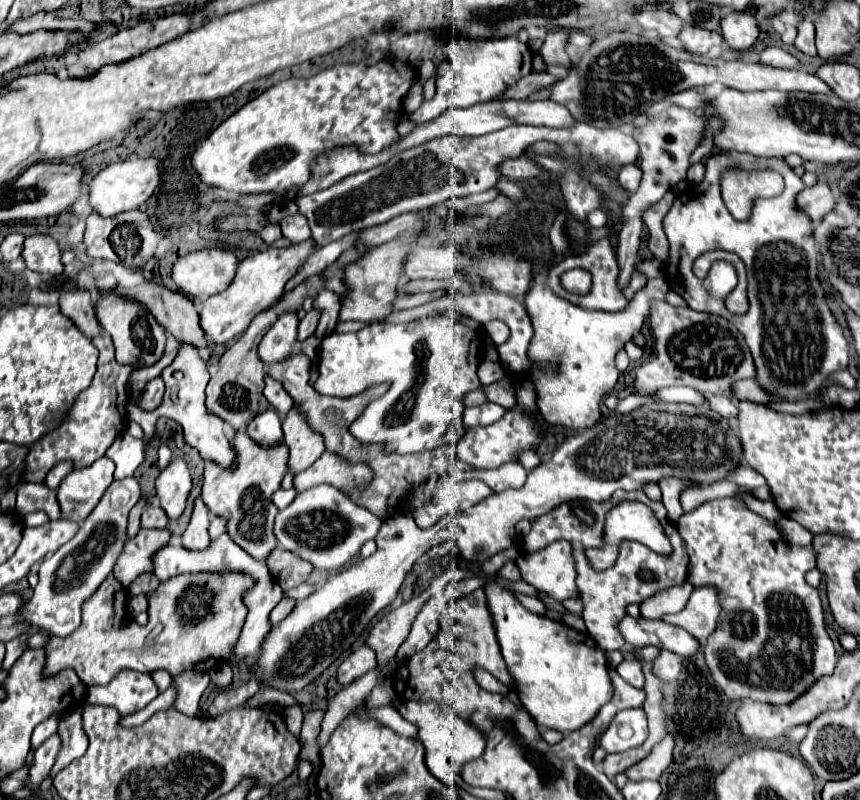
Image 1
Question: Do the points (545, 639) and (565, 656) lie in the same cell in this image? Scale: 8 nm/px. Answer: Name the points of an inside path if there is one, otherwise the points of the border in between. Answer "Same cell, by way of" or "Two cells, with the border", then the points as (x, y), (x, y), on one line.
Same cell, by way of (556, 649)

